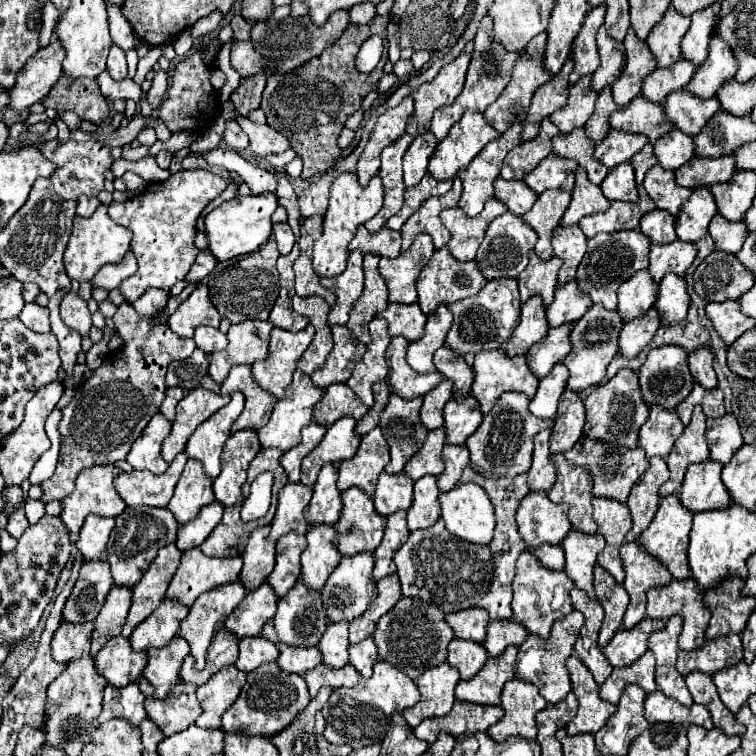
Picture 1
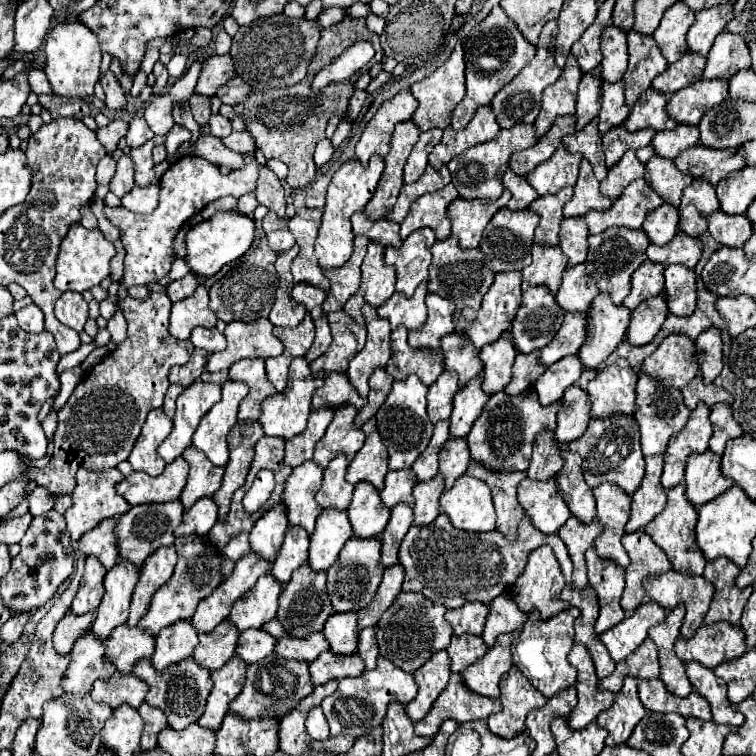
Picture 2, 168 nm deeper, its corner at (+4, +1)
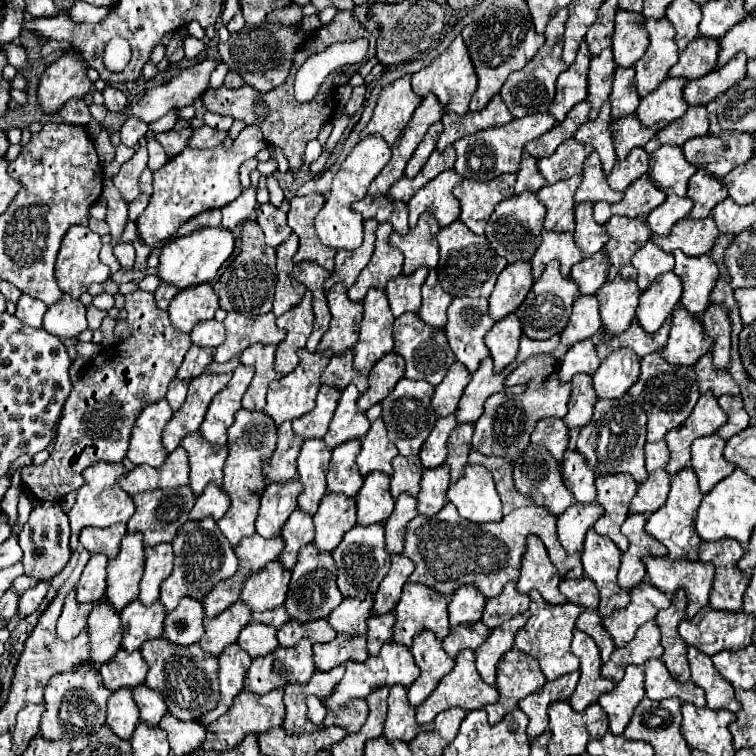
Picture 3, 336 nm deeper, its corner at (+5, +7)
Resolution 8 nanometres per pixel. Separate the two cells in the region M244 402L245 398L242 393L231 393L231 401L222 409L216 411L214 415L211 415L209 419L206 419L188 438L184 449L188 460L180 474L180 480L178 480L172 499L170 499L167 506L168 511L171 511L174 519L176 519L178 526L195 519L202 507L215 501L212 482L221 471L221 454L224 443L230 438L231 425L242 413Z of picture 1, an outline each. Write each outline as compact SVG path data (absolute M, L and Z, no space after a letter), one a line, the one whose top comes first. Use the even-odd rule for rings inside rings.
M231 393L231 401L197 427L186 442L184 453L188 459L199 461L206 476L212 480L221 471L224 443L230 438L231 425L242 413L244 402L242 393Z
M187 460L167 506L178 526L195 519L202 507L215 501L212 482L213 480L204 473L204 468L199 461Z

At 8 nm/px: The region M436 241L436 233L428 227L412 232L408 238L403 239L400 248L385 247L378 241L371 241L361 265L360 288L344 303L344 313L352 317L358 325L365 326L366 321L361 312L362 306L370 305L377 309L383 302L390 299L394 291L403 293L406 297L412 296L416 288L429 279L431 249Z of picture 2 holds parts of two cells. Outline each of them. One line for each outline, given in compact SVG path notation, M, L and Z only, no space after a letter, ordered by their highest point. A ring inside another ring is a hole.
M424 227L403 239L400 248L385 247L384 262L396 269L396 291L412 296L416 288L429 279L431 249L436 241L436 233Z
M378 241L368 244L367 254L361 265L360 288L344 303L344 313L360 326L366 325L361 312L362 306L370 305L377 309L396 291L396 269L385 264L384 251L385 246Z

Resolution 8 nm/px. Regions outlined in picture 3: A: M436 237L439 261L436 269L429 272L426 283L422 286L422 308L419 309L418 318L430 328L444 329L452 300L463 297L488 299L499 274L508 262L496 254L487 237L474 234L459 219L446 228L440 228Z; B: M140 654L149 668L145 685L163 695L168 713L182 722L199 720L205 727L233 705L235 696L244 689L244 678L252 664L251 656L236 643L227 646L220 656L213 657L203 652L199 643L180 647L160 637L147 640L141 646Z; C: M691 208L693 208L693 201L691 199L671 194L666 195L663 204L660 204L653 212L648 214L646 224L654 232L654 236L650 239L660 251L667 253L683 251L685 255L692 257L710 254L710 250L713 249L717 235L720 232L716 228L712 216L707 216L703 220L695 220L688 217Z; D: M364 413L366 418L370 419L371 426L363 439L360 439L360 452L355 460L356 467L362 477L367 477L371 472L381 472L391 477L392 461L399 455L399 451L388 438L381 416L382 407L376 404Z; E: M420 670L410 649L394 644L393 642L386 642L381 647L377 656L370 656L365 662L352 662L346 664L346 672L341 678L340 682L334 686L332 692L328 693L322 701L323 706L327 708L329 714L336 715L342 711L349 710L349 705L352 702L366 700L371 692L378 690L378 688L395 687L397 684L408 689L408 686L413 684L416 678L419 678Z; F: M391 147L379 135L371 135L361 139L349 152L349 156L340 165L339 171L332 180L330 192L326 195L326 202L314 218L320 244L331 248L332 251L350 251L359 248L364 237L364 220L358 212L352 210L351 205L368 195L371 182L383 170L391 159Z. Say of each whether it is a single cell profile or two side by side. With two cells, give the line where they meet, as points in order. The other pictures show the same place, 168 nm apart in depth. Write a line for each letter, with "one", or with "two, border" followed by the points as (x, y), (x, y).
A: two, border (436, 269), (436, 280), (453, 299)
B: two, border (218, 657), (217, 680), (219, 682), (219, 699), (215, 706), (204, 713), (199, 719)
C: two, border (687, 217), (683, 217), (666, 236), (654, 235)
D: one
E: one
F: one

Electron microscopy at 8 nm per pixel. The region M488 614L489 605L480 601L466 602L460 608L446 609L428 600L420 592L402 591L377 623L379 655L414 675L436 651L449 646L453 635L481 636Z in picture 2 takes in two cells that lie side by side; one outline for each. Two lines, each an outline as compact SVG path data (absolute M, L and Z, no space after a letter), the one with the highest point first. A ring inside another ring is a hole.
M402 591L377 623L379 655L414 675L436 651L444 650L449 646L453 638L453 629L445 620L446 612L446 607L428 600L420 592Z
M480 601L466 602L460 608L447 609L445 620L452 625L455 636L481 636L488 614L489 605Z

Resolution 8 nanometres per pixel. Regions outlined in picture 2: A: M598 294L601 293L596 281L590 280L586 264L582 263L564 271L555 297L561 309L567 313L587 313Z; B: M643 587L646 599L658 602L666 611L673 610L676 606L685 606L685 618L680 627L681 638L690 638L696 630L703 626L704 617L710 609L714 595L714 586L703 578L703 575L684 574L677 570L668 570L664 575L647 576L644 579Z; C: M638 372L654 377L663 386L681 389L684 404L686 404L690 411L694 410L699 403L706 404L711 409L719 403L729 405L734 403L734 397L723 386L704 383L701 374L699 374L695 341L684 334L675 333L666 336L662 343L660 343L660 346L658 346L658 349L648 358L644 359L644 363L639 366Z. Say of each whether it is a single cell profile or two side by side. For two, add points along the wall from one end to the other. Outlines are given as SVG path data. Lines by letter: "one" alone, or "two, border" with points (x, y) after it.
A: one
B: one
C: two, border (698, 373), (689, 381), (683, 389)

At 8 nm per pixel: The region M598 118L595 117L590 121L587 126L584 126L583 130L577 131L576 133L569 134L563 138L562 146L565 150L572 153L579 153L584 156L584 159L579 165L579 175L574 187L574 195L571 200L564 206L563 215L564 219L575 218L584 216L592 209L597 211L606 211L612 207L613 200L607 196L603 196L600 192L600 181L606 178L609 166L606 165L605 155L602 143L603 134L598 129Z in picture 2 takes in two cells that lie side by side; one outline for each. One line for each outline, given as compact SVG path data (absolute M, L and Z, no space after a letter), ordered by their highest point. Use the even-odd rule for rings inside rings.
M598 118L590 121L583 130L569 134L563 138L562 146L572 153L579 153L588 159L593 166L594 175L597 180L603 181L606 178L609 166L606 165L602 143L603 134L598 129Z
M584 158L579 165L579 175L574 187L574 195L564 206L564 219L584 216L592 209L606 211L613 200L600 192L600 181L594 175L593 166Z

